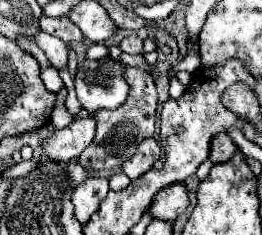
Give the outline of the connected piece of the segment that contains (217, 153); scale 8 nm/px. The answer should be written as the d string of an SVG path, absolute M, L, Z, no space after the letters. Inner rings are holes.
M225 132L223 134L217 134L215 136L215 142L211 142L211 162L213 164L223 164L223 162L229 162L235 152L237 152L237 144L231 140L231 136L227 136Z

